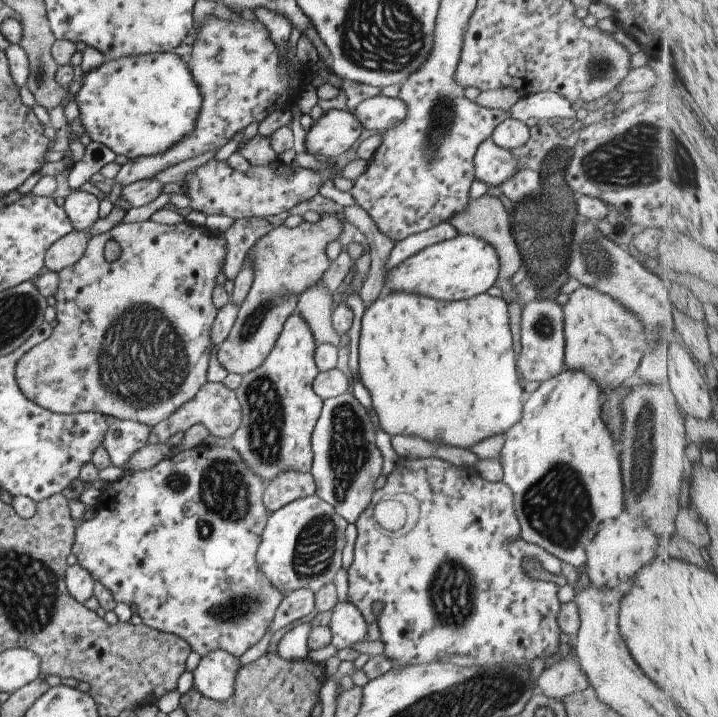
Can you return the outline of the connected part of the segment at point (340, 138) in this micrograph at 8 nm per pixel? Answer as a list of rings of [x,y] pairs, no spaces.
[[[331,109],[306,131],[306,152],[315,157],[336,158],[360,138],[362,129],[363,126],[348,109]]]

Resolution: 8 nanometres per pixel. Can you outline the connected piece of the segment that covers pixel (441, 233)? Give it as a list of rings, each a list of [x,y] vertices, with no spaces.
[[[448,221],[398,241],[391,250],[386,267],[387,271],[391,272],[391,268],[394,268],[409,256],[420,252],[423,248],[453,239],[458,234],[459,232],[454,228],[454,225]]]

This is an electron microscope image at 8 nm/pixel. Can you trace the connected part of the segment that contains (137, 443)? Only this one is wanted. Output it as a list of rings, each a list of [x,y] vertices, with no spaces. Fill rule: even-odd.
[[[117,419],[110,424],[103,446],[108,451],[111,464],[123,468],[130,456],[149,442],[150,431],[148,425],[134,421]]]

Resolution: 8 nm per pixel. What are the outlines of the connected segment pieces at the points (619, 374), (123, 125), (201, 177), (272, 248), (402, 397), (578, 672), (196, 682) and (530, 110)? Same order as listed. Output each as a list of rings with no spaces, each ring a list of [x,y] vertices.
[[[581,285],[563,305],[563,329],[565,336],[564,370],[587,374],[599,386],[602,394],[628,385],[637,374],[642,357],[650,349],[646,330],[632,311],[625,308],[610,295]]]
[[[170,51],[169,53],[148,53],[145,55],[136,55],[136,56],[131,56],[131,57],[122,57],[119,59],[112,59],[111,61],[106,61],[100,66],[99,68],[96,68],[95,70],[92,70],[92,72],[88,72],[86,74],[83,73],[83,78],[78,79],[78,80],[83,80],[84,79],[84,86],[77,92],[76,102],[78,102],[78,106],[80,106],[80,115],[82,116],[82,124],[84,125],[84,128],[86,130],[84,132],[88,132],[90,134],[90,138],[92,141],[98,141],[101,142],[102,144],[105,144],[110,148],[110,150],[113,150],[117,155],[122,154],[122,156],[127,156],[130,160],[134,160],[135,158],[140,158],[140,157],[149,157],[149,156],[156,156],[156,155],[161,155],[162,153],[165,153],[166,151],[169,150],[169,148],[174,147],[178,143],[181,142],[182,139],[185,139],[186,137],[189,137],[190,135],[194,134],[195,129],[197,128],[197,118],[199,117],[199,113],[201,112],[201,108],[203,105],[203,94],[201,93],[201,88],[198,86],[198,83],[194,80],[194,75],[192,75],[192,71],[190,70],[189,64],[182,59],[178,54],[176,54],[175,51]]]
[[[215,157],[188,172],[184,182],[187,182],[187,196],[194,210],[206,216],[220,215],[230,217],[232,220],[239,218],[264,218],[276,216],[284,210],[294,208],[296,204],[310,200],[318,193],[322,180],[332,179],[337,173],[336,164],[324,163],[321,172],[307,170],[297,162],[286,164],[274,160],[272,164],[263,167],[250,167],[247,171],[234,170],[226,161],[217,160]]]
[[[322,212],[316,223],[303,221],[299,226],[288,228],[278,225],[260,237],[248,251],[247,258],[251,261],[253,281],[250,290],[239,306],[236,322],[232,325],[227,339],[219,346],[217,359],[229,372],[245,375],[247,372],[258,368],[270,354],[282,332],[286,319],[294,314],[299,296],[314,285],[318,285],[330,266],[331,260],[326,255],[326,246],[340,236],[343,226],[340,217],[330,212]]]
[[[388,293],[380,294],[379,298],[368,308],[365,308],[361,324],[359,339],[359,374],[362,384],[370,393],[372,406],[378,418],[380,428],[394,436],[394,434],[406,434],[406,436],[420,436],[424,440],[438,440],[454,448],[465,448],[471,450],[474,444],[486,440],[496,434],[505,434],[509,431],[523,415],[525,398],[523,383],[518,376],[515,366],[514,340],[510,331],[509,315],[506,300],[500,297],[489,296],[480,293],[465,301],[440,301],[421,297],[410,293]]]
[[[569,655],[539,676],[538,691],[551,699],[562,701],[567,696],[582,692],[590,684],[576,657]]]
[[[216,649],[201,657],[193,674],[193,686],[205,697],[215,701],[228,700],[233,693],[235,676],[241,667],[239,658]]]
[[[552,91],[541,93],[522,94],[506,112],[510,117],[526,122],[530,117],[536,117],[545,121],[554,121],[557,118],[569,118],[574,110],[572,103],[561,94]]]

